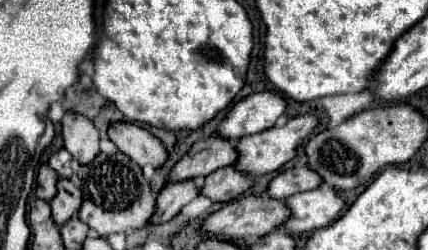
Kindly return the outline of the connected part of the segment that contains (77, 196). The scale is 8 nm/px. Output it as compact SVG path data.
M58 178L56 188L58 192L50 200L50 208L52 208L52 218L56 226L62 226L72 214L78 212L82 202L82 192L68 178Z

